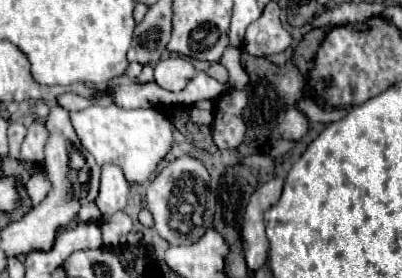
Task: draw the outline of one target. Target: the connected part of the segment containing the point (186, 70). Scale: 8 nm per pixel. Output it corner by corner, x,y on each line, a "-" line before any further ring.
183,57
161,59
155,67
155,83
167,91
181,91
195,75
195,67

